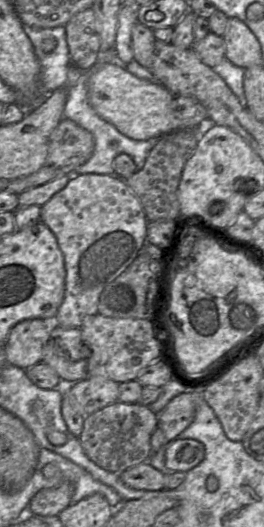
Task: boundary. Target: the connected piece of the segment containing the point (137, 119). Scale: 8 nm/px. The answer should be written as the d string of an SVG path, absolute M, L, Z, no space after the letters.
M99 61L88 73L88 96L93 109L123 135L133 140L148 140L179 130L172 114L175 95L164 85L142 80L117 61Z

